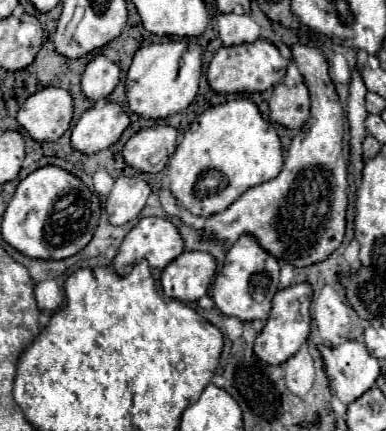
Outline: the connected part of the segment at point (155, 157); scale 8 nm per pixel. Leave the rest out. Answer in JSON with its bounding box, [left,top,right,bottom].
[123,124,177,172]

